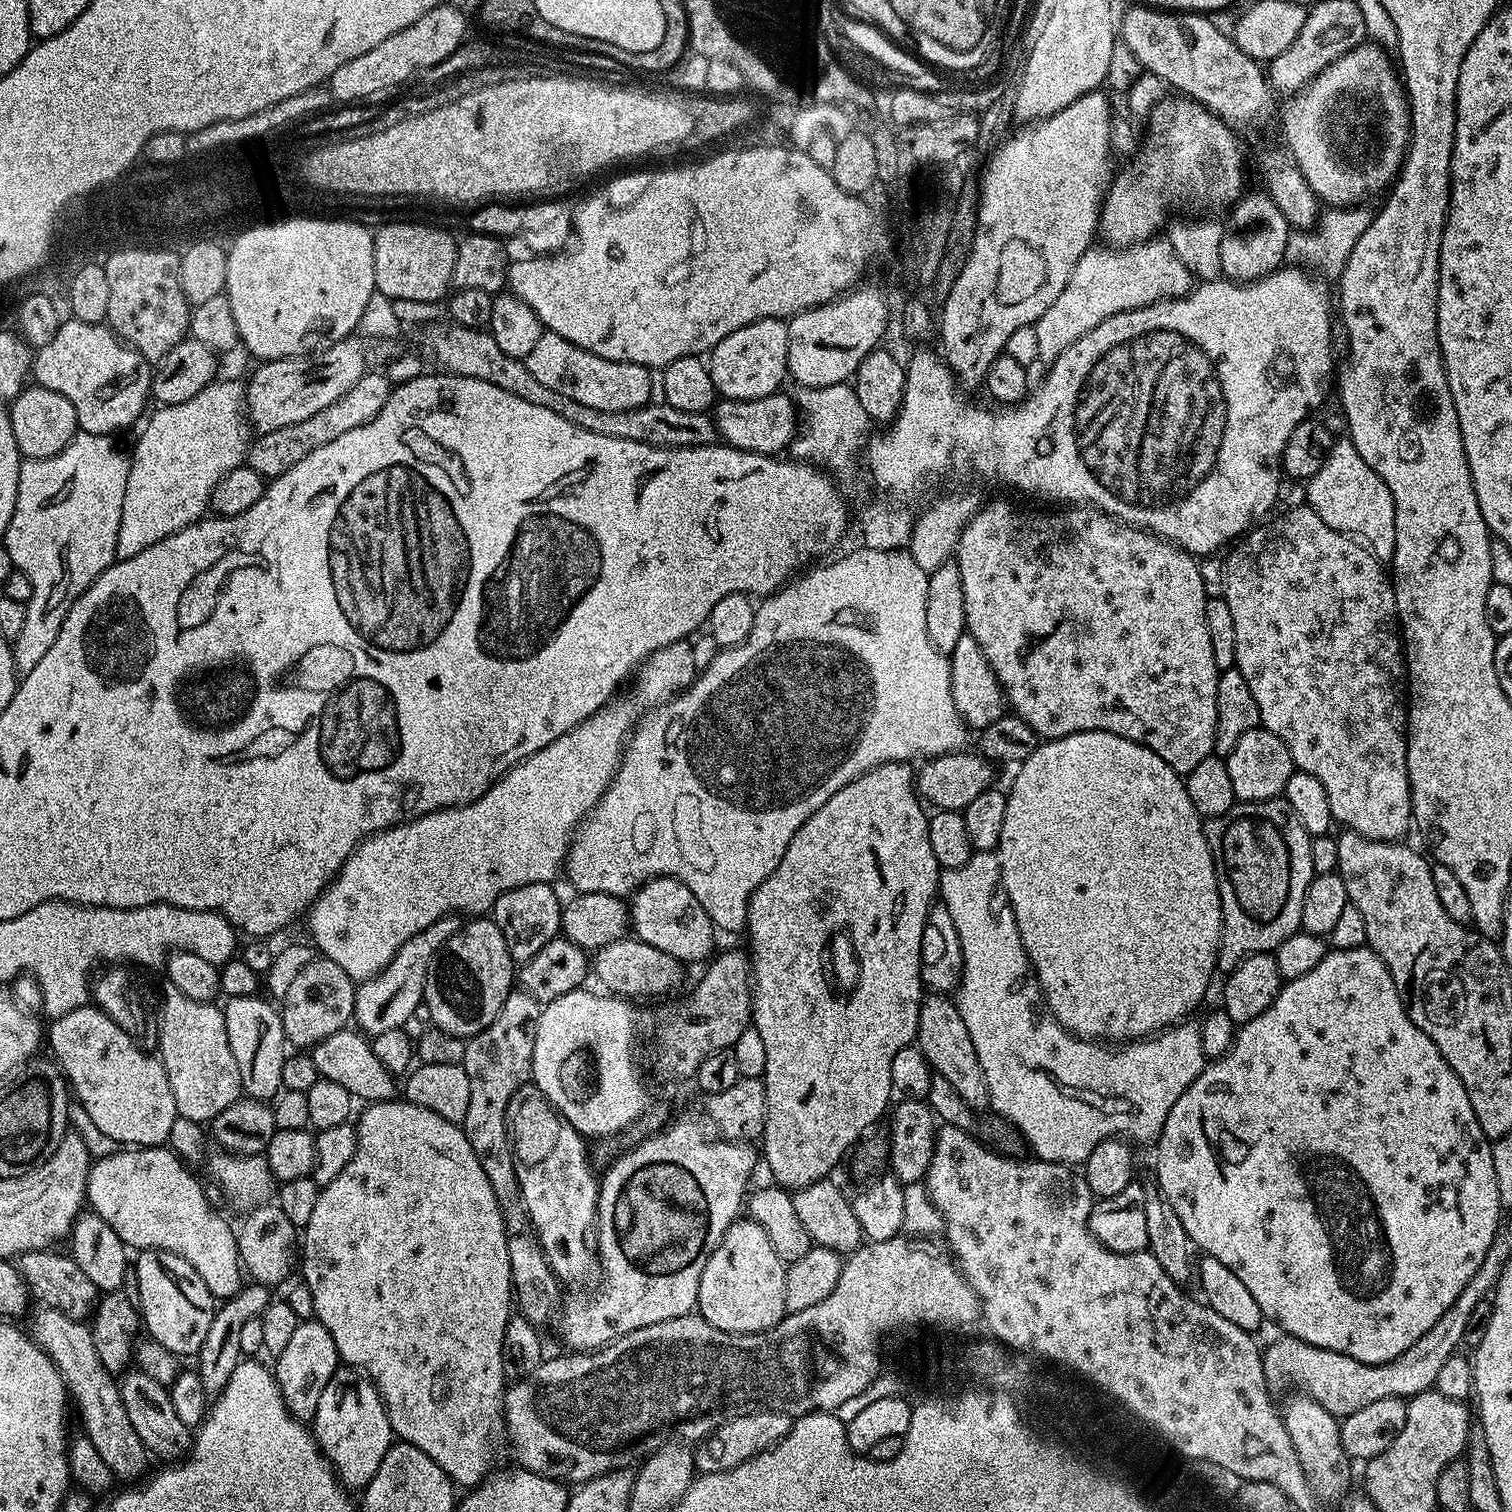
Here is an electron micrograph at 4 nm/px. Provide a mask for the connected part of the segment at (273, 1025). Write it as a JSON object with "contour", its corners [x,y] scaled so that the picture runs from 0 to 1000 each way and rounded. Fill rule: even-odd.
{"contour":[[[171,658],[155,659],[147,665],[149,687],[152,687],[152,697],[157,702],[159,719],[165,728],[182,728],[188,720],[187,702],[189,698],[188,679],[183,665],[171,661]]]}

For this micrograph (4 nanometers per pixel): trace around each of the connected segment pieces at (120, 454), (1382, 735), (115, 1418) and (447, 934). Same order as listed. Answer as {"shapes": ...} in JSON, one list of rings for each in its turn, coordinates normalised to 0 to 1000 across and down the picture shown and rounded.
{"shapes":[[[[51,285],[42,299],[30,304],[17,304],[13,308],[12,329],[9,343],[1,355],[10,378],[16,378],[21,386],[21,395],[17,400],[17,412],[12,422],[7,424],[11,445],[22,443],[36,427],[41,411],[50,396],[77,370],[78,345],[81,345],[81,329],[83,329],[83,316],[87,308],[85,300],[76,294],[74,288]]],[[[854,335],[849,338],[852,339],[848,339],[847,341],[842,341],[841,343],[836,345],[839,345],[839,347],[834,346],[829,349],[814,363],[815,365],[811,368],[808,396],[813,401],[813,407],[816,409],[816,425],[817,425],[816,440],[821,446],[821,448],[824,448],[829,459],[829,464],[832,464],[834,479],[839,481],[845,488],[848,488],[848,491],[851,491],[854,499],[855,506],[859,510],[869,512],[869,515],[872,515],[872,517],[877,520],[877,528],[880,528],[882,543],[884,546],[889,545],[886,546],[891,550],[897,550],[907,556],[928,556],[931,547],[933,548],[935,543],[934,542],[934,523],[931,519],[930,437],[926,411],[923,407],[923,390],[921,388],[916,374],[911,370],[899,356],[877,348],[877,345],[874,345],[874,343],[868,336]]],[[[26,864],[24,866],[24,868],[21,868],[21,885],[34,899],[36,903],[41,909],[42,917],[49,927],[49,931],[50,929],[53,933],[53,939],[56,941],[55,949],[58,950],[62,955],[63,959],[65,959],[67,966],[70,967],[77,979],[92,979],[99,973],[99,961],[95,957],[94,951],[91,951],[89,943],[86,943],[83,930],[79,924],[77,911],[67,902],[62,890],[60,878],[52,873],[48,873],[36,865]]],[[[304,605],[293,606],[290,610],[282,612],[274,620],[269,622],[261,631],[261,634],[249,646],[240,649],[236,653],[234,663],[234,677],[241,686],[255,684],[255,681],[267,681],[267,677],[278,666],[282,652],[282,644],[286,638],[286,634],[291,629],[291,626],[306,612]]]]}

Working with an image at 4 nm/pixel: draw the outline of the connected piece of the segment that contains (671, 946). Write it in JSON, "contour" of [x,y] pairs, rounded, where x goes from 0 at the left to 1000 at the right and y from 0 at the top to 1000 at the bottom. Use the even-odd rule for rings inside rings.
{"contour":[[[435,579],[421,588],[417,595],[417,614],[420,621],[427,623],[450,636],[468,636],[474,629],[474,612],[467,602],[464,602],[464,597],[462,597],[457,589],[446,579]]]}

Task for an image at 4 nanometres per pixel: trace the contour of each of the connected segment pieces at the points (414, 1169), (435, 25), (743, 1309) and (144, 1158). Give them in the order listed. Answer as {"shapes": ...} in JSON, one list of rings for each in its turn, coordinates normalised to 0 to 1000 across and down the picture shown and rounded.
{"shapes":[[[[260,726],[259,728],[250,728],[243,731],[243,733],[235,741],[235,747],[235,760],[234,761],[234,766],[231,769],[229,769],[229,774],[226,774],[226,776],[224,776],[224,779],[221,779],[221,782],[218,782],[216,785],[212,787],[210,796],[208,796],[208,800],[205,802],[205,808],[200,813],[200,837],[201,835],[201,844],[200,848],[205,853],[205,856],[208,856],[208,866],[209,867],[208,872],[211,873],[213,877],[216,877],[216,880],[218,880],[218,885],[221,885],[221,890],[224,893],[226,900],[229,904],[236,905],[241,908],[247,915],[249,916],[251,921],[251,924],[254,928],[255,935],[258,938],[258,943],[260,948],[267,954],[274,956],[276,959],[279,959],[279,962],[282,962],[289,970],[296,976],[300,982],[307,983],[307,985],[312,985],[317,981],[326,973],[325,968],[328,966],[328,954],[332,952],[332,948],[334,946],[333,943],[333,921],[335,920],[335,915],[333,915],[333,907],[335,908],[335,900],[333,899],[333,883],[335,882],[335,877],[336,876],[336,871],[340,865],[340,855],[339,854],[339,843],[337,843],[337,829],[335,827],[335,811],[332,806],[332,800],[329,798],[329,792],[327,792],[327,787],[324,784],[324,779],[321,779],[321,774],[319,774],[319,771],[316,771],[316,766],[313,763],[313,761],[311,758],[311,755],[308,753],[306,745],[303,743],[295,742],[295,739],[292,739],[292,737],[287,737],[287,734],[282,734],[276,730],[271,730],[267,726]]],[[[292,1],[289,5],[285,5],[276,12],[276,15],[269,17],[269,20],[263,20],[263,22],[247,30],[247,33],[242,33],[242,36],[224,44],[218,54],[220,67],[241,66],[248,61],[256,62],[259,56],[263,58],[269,56],[274,48],[282,48],[283,45],[298,38],[308,28],[307,21],[310,16],[307,13],[309,13],[308,9],[300,5],[298,2]]],[[[487,806],[479,814],[478,821],[470,829],[463,846],[463,856],[462,868],[467,874],[475,877],[475,880],[481,881],[506,881],[511,878],[515,873],[519,872],[519,843],[520,837],[515,832],[512,824],[509,824],[509,819],[507,819],[507,813],[501,808],[496,806]]],[[[93,758],[67,765],[58,774],[58,796],[87,827],[116,828],[131,840],[139,856],[147,861],[160,851],[157,815],[140,800],[134,784],[116,762],[108,758]]]]}

